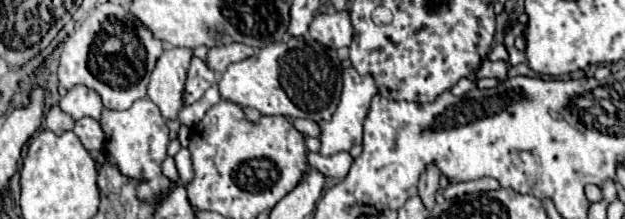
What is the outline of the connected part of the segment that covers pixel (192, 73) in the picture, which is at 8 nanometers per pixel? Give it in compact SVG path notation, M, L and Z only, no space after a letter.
M193 57L189 71L187 71L187 81L185 81L185 107L193 105L197 99L203 97L203 93L217 81L217 75L207 67L203 59Z

